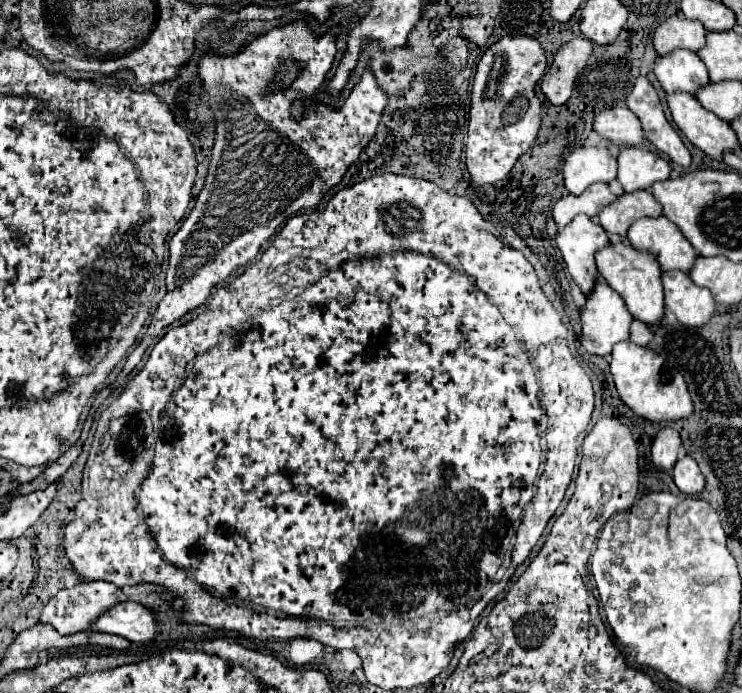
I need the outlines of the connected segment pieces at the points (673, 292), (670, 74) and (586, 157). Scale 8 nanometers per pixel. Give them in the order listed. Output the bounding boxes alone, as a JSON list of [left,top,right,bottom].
[[663,272,715,328],[653,48,709,94],[563,146,617,194]]

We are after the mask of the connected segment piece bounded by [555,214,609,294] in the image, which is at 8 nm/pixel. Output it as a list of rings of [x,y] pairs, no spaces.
[[[579,214],[565,228],[557,230],[555,242],[563,254],[569,274],[579,284],[583,294],[587,294],[597,280],[595,252],[609,244],[607,232],[589,216]]]

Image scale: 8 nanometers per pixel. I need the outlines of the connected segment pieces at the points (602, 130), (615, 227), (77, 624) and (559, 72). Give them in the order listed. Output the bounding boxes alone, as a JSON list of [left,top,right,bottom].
[[593,106,643,146],[599,190,661,236],[39,580,121,636],[541,38,591,106]]

